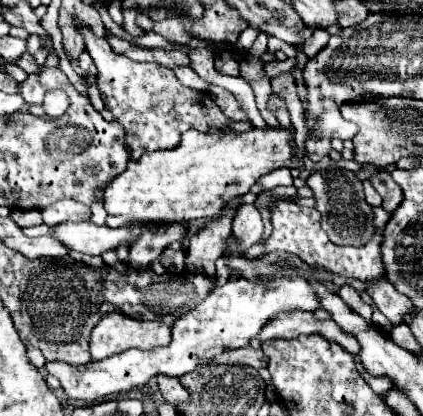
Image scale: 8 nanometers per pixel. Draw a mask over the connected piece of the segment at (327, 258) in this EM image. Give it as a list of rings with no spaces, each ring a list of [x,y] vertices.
[[[278,201],[274,215],[272,215],[272,235],[266,239],[266,253],[274,251],[288,251],[296,257],[300,257],[308,265],[322,265],[338,275],[344,275],[348,279],[360,279],[360,281],[370,281],[376,279],[384,273],[384,263],[380,257],[380,243],[382,243],[382,227],[388,223],[390,213],[386,213],[382,207],[374,209],[374,221],[378,227],[378,233],[364,245],[364,247],[340,247],[334,245],[322,231],[320,227],[320,215],[316,209],[310,207],[300,207],[296,203],[286,203]]]

